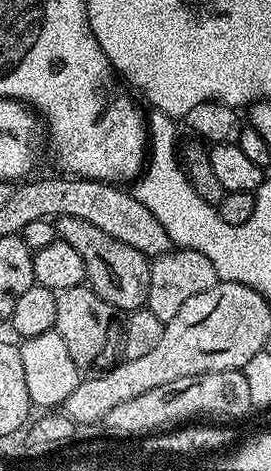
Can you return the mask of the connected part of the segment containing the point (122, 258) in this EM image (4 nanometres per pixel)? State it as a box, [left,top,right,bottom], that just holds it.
[56,215,150,313]

